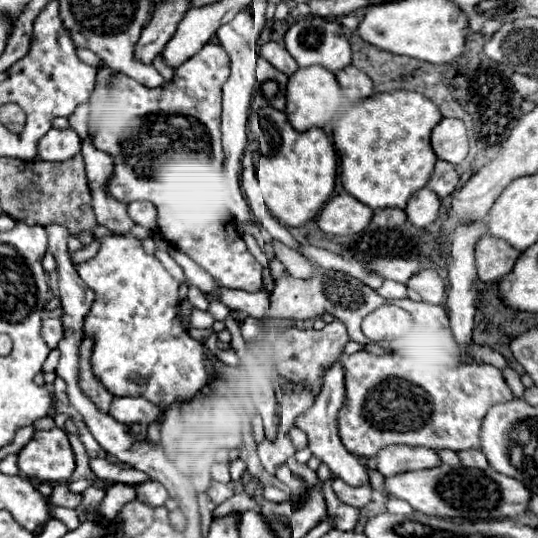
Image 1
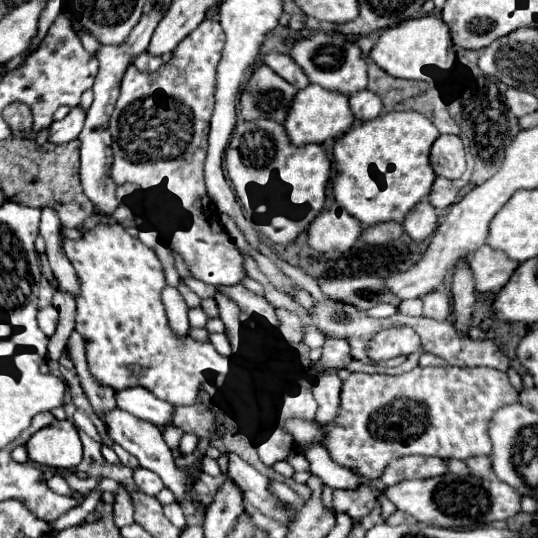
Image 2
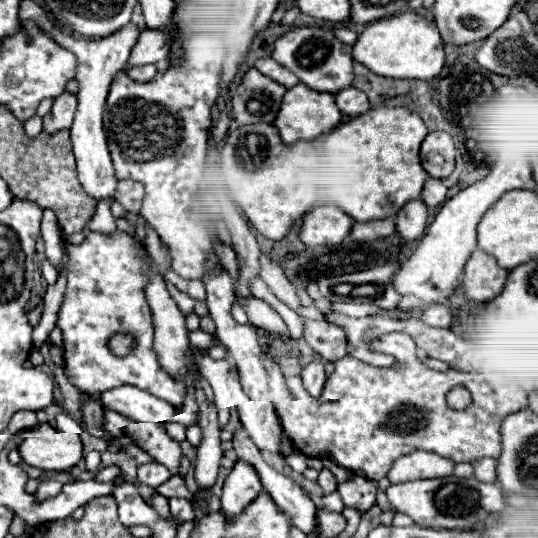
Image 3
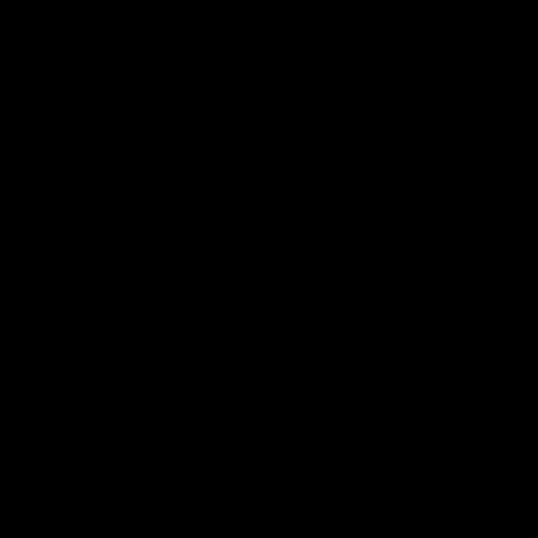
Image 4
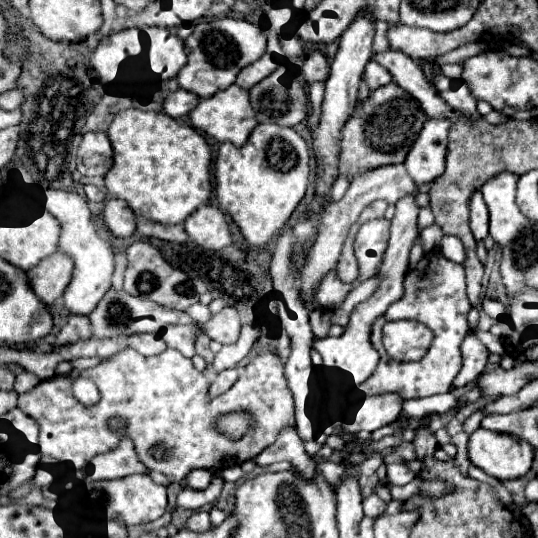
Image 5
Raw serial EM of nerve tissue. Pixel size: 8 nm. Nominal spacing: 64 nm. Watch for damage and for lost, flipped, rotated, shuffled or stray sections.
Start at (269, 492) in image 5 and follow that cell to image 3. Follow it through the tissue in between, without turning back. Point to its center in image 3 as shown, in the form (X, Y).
(263, 530)

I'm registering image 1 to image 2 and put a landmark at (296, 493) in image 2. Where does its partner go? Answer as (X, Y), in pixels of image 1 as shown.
(296, 476)

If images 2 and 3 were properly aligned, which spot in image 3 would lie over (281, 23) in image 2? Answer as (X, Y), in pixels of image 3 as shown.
(271, 27)

